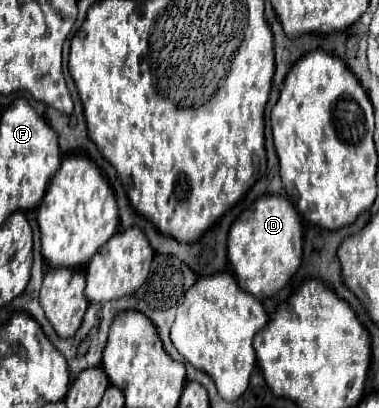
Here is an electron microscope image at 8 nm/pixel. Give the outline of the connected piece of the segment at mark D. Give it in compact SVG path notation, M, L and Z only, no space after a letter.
M262 195L230 227L228 263L236 273L240 289L264 299L272 297L300 267L303 253L303 224L296 207L282 195Z

